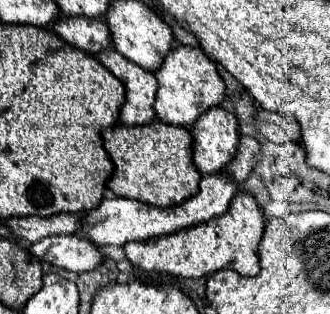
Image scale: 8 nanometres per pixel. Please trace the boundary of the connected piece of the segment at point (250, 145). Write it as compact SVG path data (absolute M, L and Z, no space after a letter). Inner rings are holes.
M242 135L240 137L240 147L238 153L234 155L234 161L230 161L230 165L226 167L224 173L230 173L236 177L236 181L246 181L248 175L254 171L254 167L258 165L262 157L262 145L256 137L250 135Z

